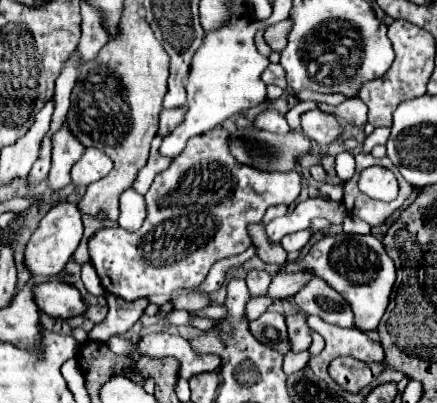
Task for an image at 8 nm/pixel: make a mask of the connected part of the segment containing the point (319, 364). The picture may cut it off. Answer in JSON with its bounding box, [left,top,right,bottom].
[308,316,384,382]

